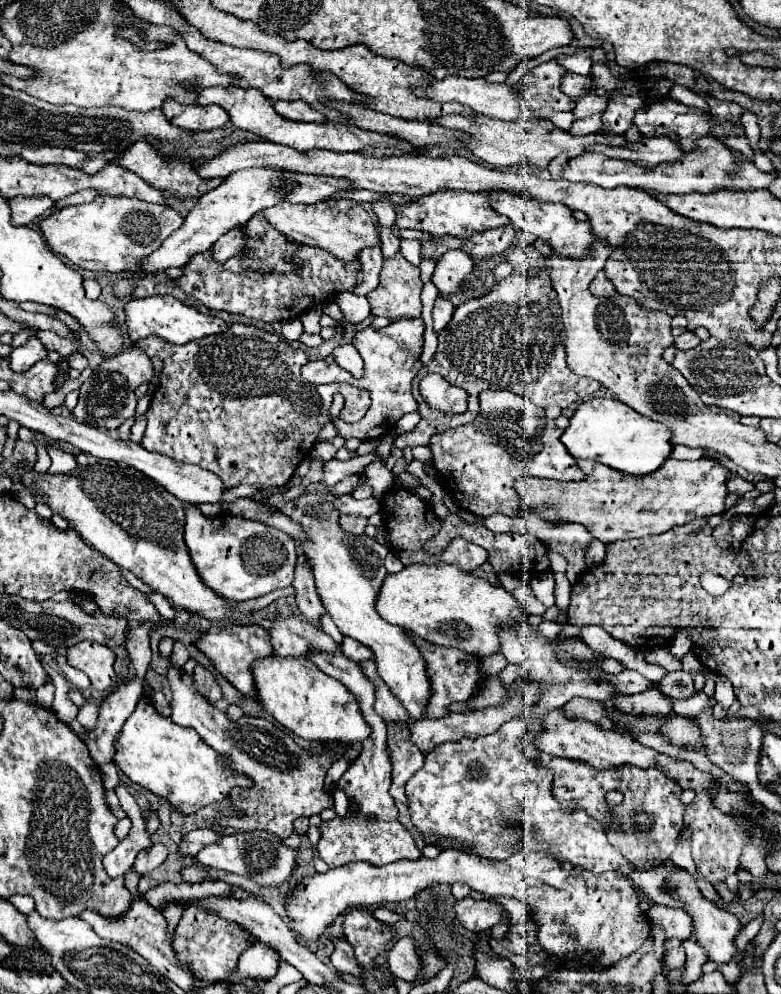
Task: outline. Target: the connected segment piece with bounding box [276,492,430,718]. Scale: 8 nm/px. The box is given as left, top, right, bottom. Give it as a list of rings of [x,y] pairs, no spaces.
[[[302,492],[294,500],[286,502],[286,506],[276,510],[298,522],[306,532],[308,540],[298,542],[298,546],[302,548],[302,556],[314,574],[318,598],[338,630],[374,652],[380,678],[388,684],[392,694],[402,702],[410,716],[422,718],[426,700],[430,698],[430,682],[426,680],[422,656],[412,638],[404,634],[404,628],[400,630],[398,626],[386,624],[386,620],[382,620],[374,608],[378,588],[386,578],[384,558],[388,550],[372,536],[356,536],[342,530],[340,512],[334,508],[332,498],[320,492]]]

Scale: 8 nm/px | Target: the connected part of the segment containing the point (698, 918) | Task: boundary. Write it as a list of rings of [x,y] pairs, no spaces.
[[[678,870],[676,874],[670,876],[672,882],[676,882],[676,890],[670,892],[672,898],[678,898],[686,904],[686,912],[690,912],[690,916],[694,916],[694,936],[696,936],[696,942],[706,948],[706,952],[710,954],[710,960],[712,962],[718,962],[718,964],[724,964],[724,962],[730,962],[730,958],[734,956],[734,952],[738,950],[734,946],[734,936],[738,934],[738,930],[742,928],[738,924],[738,918],[734,914],[728,914],[724,910],[720,910],[716,904],[710,904],[706,898],[702,898],[700,890],[696,888],[692,876],[686,872],[686,870]]]

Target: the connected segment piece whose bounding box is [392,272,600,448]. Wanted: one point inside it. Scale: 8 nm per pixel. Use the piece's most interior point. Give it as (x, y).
(512, 337)

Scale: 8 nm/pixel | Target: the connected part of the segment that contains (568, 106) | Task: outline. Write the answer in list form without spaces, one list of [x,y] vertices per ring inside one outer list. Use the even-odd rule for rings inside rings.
[[[554,58],[538,64],[536,68],[528,70],[520,80],[520,104],[530,106],[530,110],[550,116],[552,112],[570,112],[576,106],[576,100],[566,96],[560,86],[562,78],[566,76],[566,68],[560,66]]]

